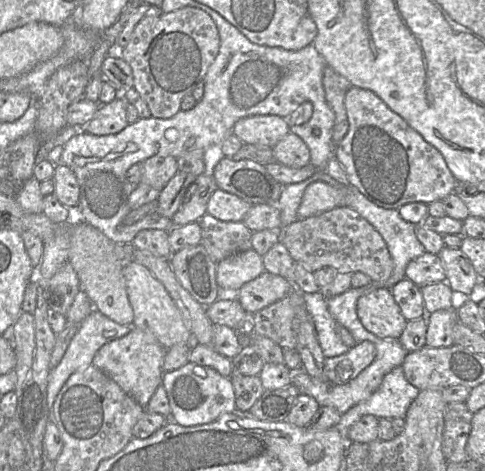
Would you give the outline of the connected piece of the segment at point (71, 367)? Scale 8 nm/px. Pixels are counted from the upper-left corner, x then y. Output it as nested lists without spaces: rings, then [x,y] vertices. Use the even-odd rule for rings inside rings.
[[[93,308],[80,324],[59,364],[49,373],[46,399],[49,410],[62,386],[74,372],[91,365],[102,346],[125,337],[131,330],[132,326],[120,325]],[[104,331],[115,331],[115,335],[106,338]]]

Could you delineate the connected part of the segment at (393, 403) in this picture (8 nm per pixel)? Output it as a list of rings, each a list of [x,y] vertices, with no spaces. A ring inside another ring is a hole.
[[[397,366],[388,372],[380,387],[366,400],[354,405],[341,414],[336,425],[346,447],[351,441],[347,437],[348,429],[363,415],[373,415],[377,418],[404,418],[408,407],[417,397],[420,390],[409,383],[403,368]]]

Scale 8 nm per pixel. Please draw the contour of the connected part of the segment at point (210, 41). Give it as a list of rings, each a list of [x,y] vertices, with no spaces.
[[[187,6],[142,18],[127,46],[117,54],[131,67],[133,88],[146,102],[152,117],[168,119],[181,110],[182,99],[203,81],[219,46],[219,33],[212,18],[203,10]]]

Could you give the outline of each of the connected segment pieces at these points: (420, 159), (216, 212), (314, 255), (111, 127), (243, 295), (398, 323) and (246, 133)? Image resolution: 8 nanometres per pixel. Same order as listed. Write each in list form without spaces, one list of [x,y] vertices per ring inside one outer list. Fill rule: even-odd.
[[[349,85],[344,100],[348,131],[335,150],[335,157],[349,184],[385,209],[398,210],[409,203],[426,205],[454,192],[456,179],[442,154],[429,144],[375,92]]]
[[[217,188],[210,196],[206,213],[221,221],[242,221],[251,204],[238,196]]]
[[[336,207],[297,219],[277,231],[279,242],[286,247],[294,262],[311,273],[329,267],[338,272],[362,272],[372,281],[386,281],[393,272],[394,263],[382,236],[359,213],[348,207]]]
[[[121,95],[109,103],[102,104],[82,129],[90,134],[103,136],[117,134],[128,124],[126,100]]]
[[[265,270],[245,283],[236,293],[236,298],[248,314],[253,314],[285,298],[292,288],[296,287],[291,281]]]
[[[377,288],[359,297],[356,311],[363,327],[378,338],[397,340],[405,329],[407,320],[388,288]]]
[[[255,115],[239,119],[232,128],[243,144],[272,148],[290,132],[287,117]]]

